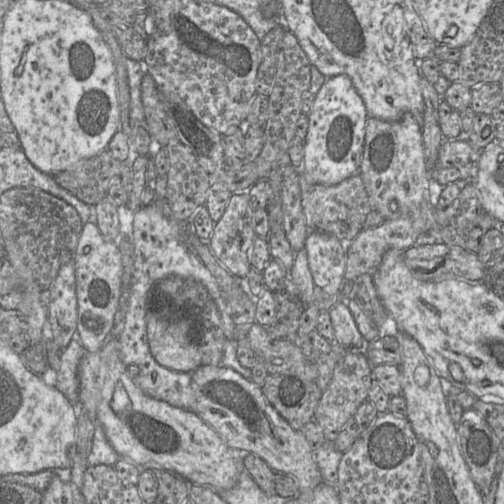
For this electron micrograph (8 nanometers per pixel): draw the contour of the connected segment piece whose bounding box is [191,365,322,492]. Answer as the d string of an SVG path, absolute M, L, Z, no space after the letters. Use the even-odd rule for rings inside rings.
M223 365L199 366L192 372L193 412L213 428L222 440L239 453L254 453L261 457L274 472L295 477L299 491L308 491L322 482L322 477L302 431L293 429L289 423L269 404L259 385L242 377L238 372Z

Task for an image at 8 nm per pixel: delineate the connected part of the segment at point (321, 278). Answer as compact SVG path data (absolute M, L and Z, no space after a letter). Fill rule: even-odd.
M310 231L305 239L303 248L307 252L314 284L324 293L335 294L346 282L347 245L335 236L320 231Z

